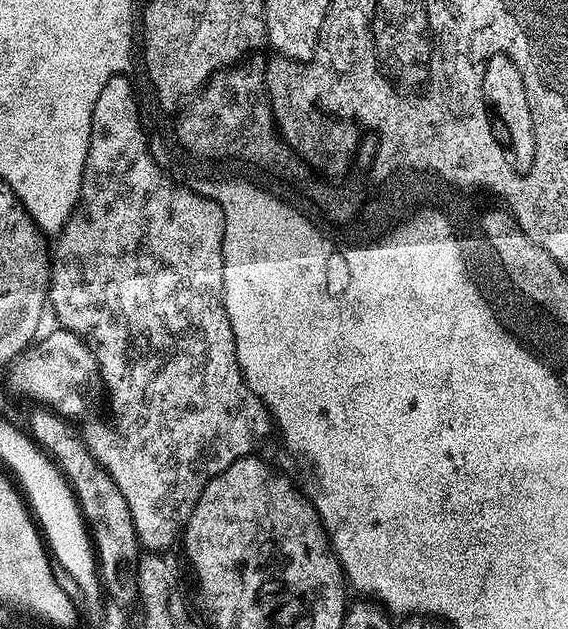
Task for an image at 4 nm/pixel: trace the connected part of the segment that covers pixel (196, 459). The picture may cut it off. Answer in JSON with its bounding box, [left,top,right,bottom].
[47,78,271,551]

